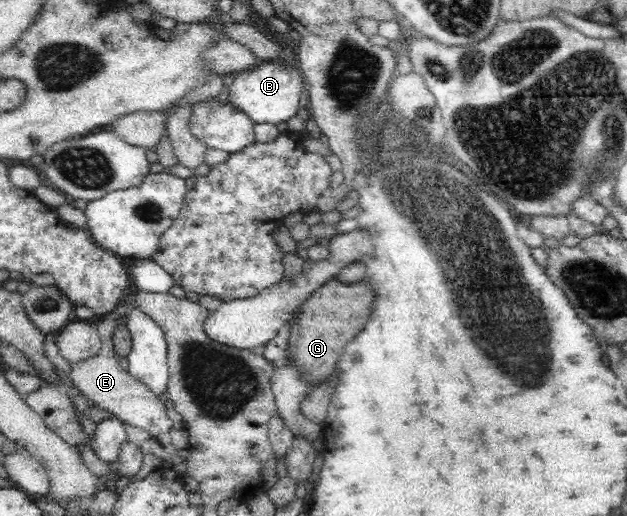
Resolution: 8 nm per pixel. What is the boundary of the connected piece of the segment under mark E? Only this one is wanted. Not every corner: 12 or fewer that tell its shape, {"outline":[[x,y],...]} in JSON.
{"outline":[[124,295],[94,323],[100,351],[72,364],[74,388],[153,439],[175,422],[159,395],[123,370],[112,341]]}

